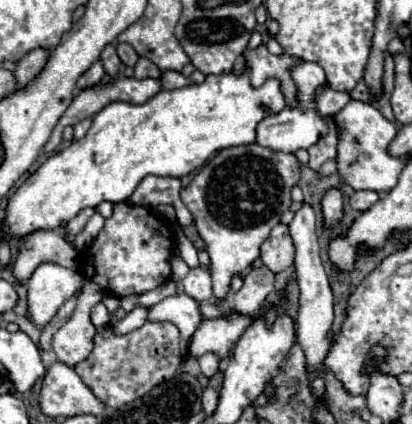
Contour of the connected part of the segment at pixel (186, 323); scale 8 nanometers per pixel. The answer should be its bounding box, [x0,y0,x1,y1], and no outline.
[149,294,203,342]

